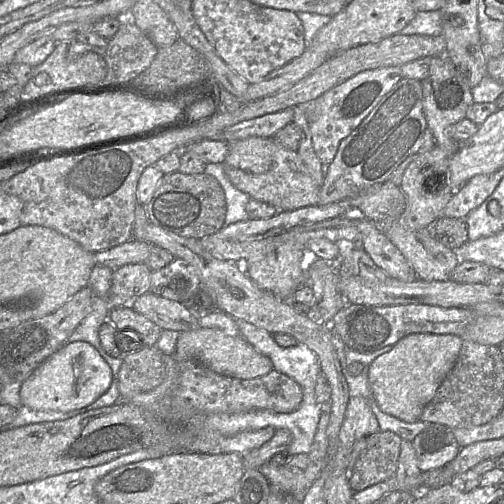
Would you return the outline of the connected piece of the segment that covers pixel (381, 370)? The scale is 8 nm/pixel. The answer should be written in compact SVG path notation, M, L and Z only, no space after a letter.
M414 333L368 365L368 382L379 409L399 420L414 423L453 368L462 338L453 334Z

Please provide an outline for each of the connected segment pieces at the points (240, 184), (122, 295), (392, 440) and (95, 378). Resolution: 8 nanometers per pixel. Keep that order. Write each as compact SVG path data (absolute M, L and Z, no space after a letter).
M249 137L229 143L224 160L224 171L231 183L250 199L266 202L277 210L294 210L316 205L320 187L310 176L306 166L295 151L278 145L271 138Z
M145 263L128 264L114 270L110 287L113 306L129 304L149 292L151 272Z
M379 431L365 439L365 447L349 472L348 482L354 493L394 477L401 442L390 431Z
M84 341L66 342L22 382L21 404L34 410L69 412L93 403L109 389L112 380L110 366L95 347Z

